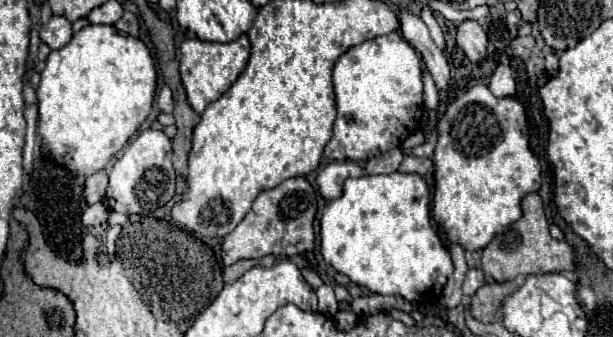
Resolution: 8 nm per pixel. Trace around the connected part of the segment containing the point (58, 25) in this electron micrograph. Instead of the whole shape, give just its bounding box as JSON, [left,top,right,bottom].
[40,17,72,49]

